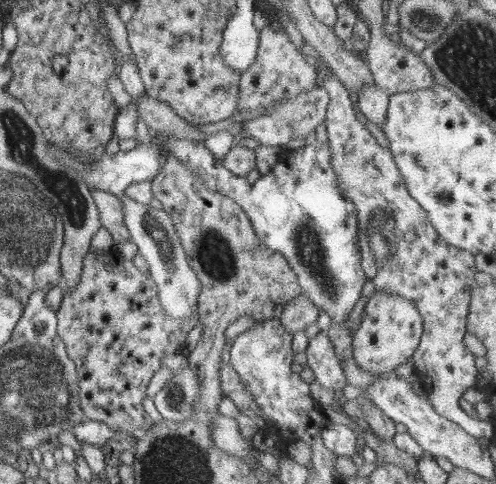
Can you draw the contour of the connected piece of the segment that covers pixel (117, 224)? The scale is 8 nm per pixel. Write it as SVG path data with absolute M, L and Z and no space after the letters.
M95 189L91 195L100 214L101 226L108 229L116 244L130 240L130 230L126 228L126 222L124 222L120 198L108 191L102 191L102 189Z

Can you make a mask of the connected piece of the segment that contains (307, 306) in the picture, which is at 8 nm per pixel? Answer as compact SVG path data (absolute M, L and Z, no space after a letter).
M301 295L283 306L278 320L288 332L297 333L304 331L309 324L315 323L318 317L317 307Z

